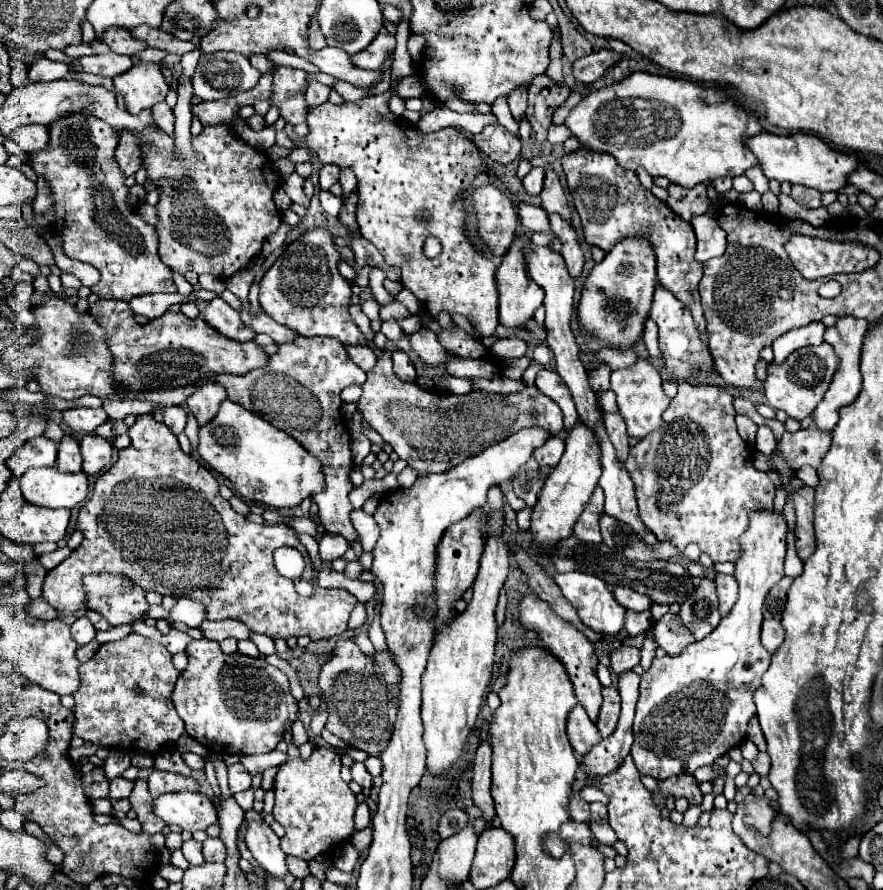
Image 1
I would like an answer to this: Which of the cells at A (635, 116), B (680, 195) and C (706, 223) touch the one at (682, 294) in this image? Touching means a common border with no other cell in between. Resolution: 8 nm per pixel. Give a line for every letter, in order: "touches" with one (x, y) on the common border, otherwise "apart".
A: touches (610, 155)
B: touches (675, 213)
C: touches (696, 244)

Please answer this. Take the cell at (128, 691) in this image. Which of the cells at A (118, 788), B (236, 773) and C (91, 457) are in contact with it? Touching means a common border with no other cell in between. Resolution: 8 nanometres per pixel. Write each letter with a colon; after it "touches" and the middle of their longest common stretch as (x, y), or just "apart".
A: apart
B: apart
C: apart

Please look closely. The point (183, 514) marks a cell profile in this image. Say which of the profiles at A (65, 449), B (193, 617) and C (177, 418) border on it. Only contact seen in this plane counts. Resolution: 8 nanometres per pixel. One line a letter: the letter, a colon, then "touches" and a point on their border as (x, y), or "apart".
A: apart
B: touches (195, 602)
C: touches (169, 429)

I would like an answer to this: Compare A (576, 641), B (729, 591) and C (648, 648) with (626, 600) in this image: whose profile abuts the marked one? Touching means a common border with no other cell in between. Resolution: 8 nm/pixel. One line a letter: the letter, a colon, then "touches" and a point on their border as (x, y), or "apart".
A: apart
B: apart
C: apart

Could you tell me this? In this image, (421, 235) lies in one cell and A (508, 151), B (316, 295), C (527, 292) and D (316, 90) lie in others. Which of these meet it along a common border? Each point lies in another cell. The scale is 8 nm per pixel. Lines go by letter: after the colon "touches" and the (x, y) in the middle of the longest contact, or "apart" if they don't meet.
A: touches (481, 151)
B: apart
C: touches (497, 291)
D: touches (318, 104)

